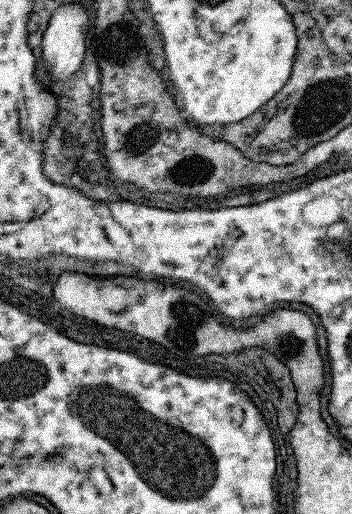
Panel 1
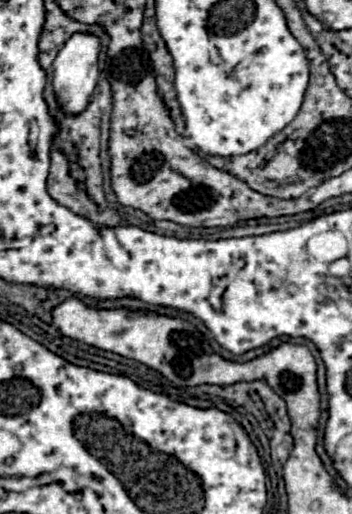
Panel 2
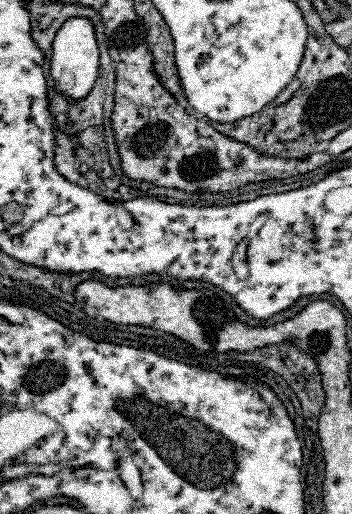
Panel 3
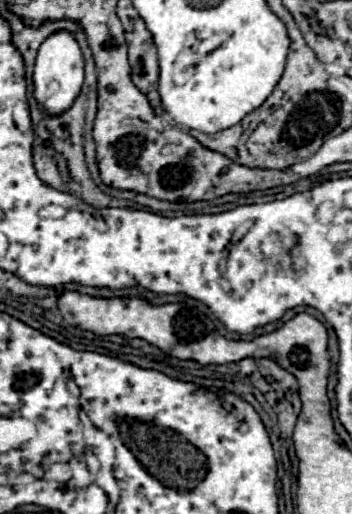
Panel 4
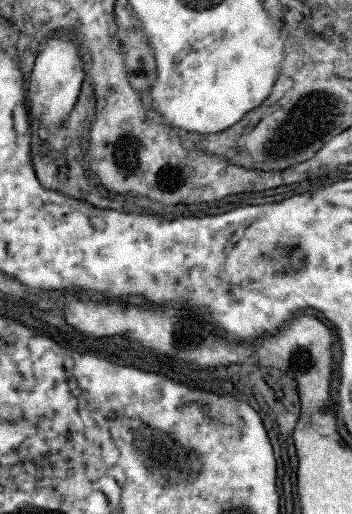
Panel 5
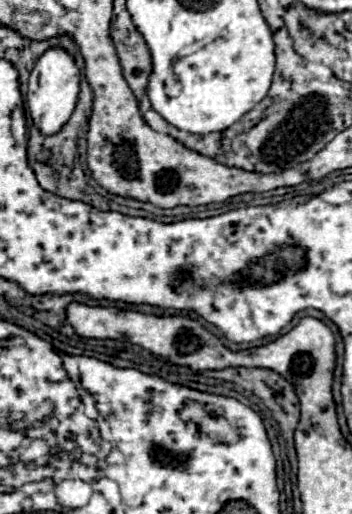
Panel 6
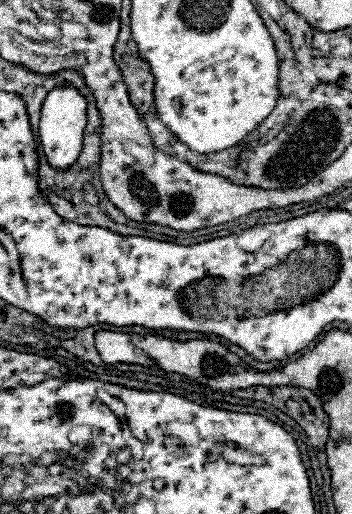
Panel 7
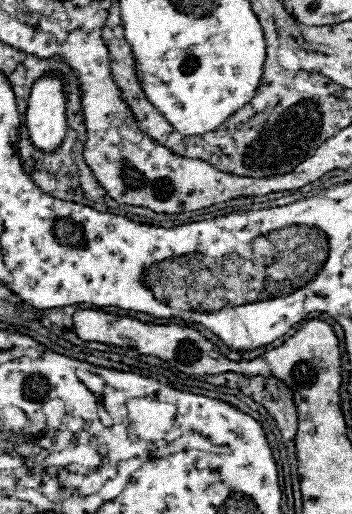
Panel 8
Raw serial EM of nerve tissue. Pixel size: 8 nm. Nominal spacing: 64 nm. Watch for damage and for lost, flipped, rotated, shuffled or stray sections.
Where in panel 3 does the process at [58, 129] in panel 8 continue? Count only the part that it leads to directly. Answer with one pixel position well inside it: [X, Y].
[75, 69]

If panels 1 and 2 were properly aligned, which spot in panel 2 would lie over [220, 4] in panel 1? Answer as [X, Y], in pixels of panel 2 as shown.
[236, 33]

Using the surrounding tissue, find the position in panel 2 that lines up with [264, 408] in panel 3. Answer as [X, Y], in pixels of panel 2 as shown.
[233, 447]

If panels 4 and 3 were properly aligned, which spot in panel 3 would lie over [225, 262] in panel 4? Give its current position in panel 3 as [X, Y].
[245, 253]

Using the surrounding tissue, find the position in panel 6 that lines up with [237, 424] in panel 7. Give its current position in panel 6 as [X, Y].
[208, 407]

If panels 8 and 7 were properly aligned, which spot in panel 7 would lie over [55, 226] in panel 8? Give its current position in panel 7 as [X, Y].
[74, 252]

